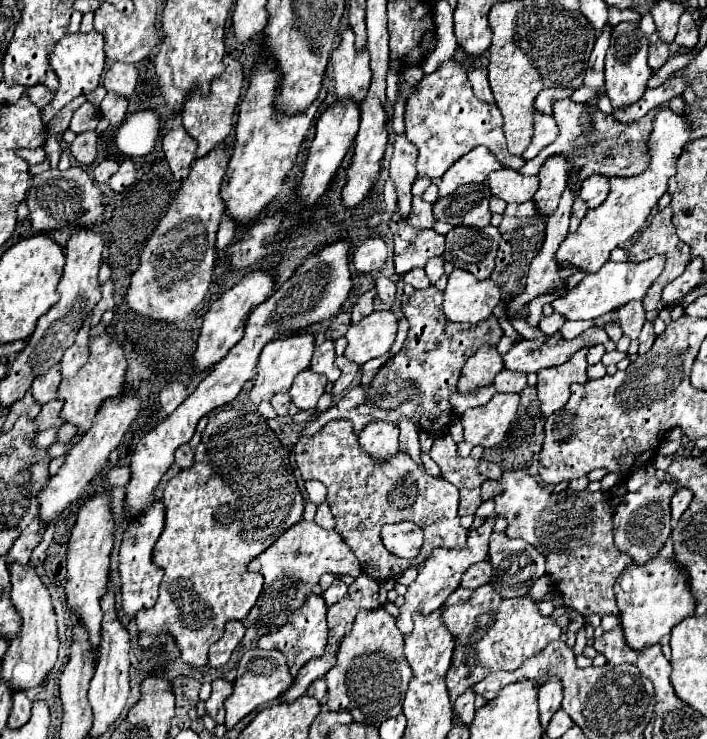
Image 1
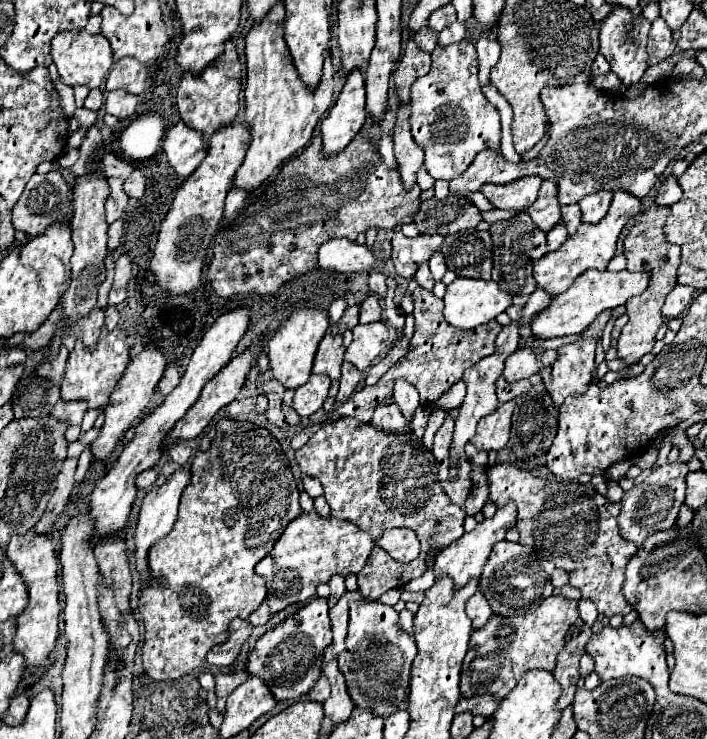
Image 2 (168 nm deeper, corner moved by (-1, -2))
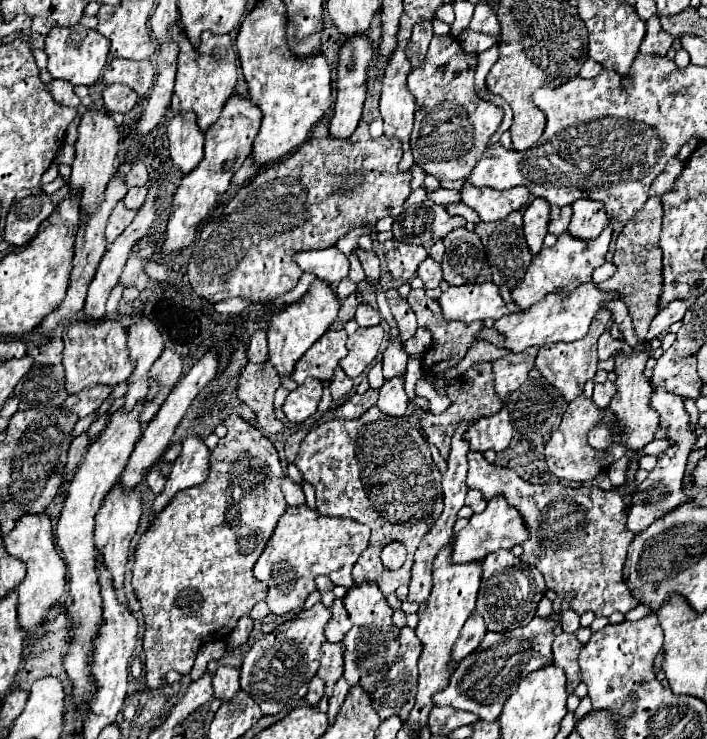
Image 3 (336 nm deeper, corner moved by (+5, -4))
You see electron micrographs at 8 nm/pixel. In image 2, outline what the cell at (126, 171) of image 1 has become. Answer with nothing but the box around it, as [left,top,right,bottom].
[124,169,146,199]

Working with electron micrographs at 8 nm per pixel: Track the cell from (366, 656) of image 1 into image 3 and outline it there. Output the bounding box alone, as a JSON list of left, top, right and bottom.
[342,583,400,697]

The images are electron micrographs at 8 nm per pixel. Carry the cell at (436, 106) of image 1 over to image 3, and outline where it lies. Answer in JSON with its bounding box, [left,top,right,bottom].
[408,35,502,181]

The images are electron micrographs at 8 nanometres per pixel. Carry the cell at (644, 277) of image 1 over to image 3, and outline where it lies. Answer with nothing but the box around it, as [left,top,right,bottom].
[496,283,622,353]

